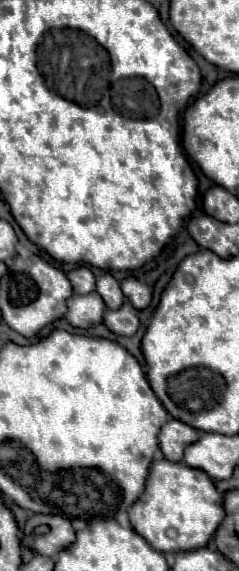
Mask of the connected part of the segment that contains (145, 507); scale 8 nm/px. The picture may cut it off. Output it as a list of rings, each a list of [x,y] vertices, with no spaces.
[[[167,459],[155,461],[151,465],[145,491],[129,509],[129,521],[133,529],[155,551],[161,553],[205,547],[223,517],[223,499],[207,473],[203,473],[201,469],[191,469],[185,463],[173,463]]]

